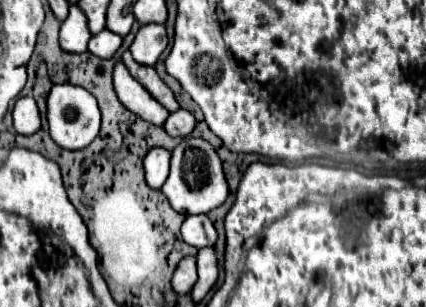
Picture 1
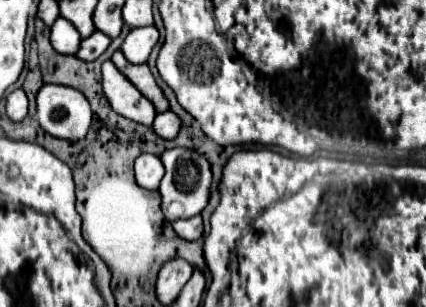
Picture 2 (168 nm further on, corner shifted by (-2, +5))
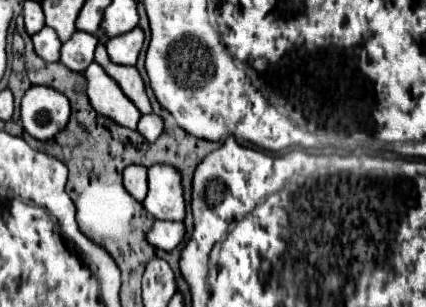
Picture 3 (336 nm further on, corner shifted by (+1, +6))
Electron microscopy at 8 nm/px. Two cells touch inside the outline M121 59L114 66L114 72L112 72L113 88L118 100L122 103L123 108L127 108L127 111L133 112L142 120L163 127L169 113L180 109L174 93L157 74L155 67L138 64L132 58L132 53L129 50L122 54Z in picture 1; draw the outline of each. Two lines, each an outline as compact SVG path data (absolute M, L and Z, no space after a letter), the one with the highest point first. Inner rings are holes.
M126 50L121 56L121 62L124 63L130 75L135 78L142 87L146 88L150 96L154 98L159 104L162 104L163 108L168 110L168 113L179 110L180 106L178 101L174 97L172 90L166 86L164 81L157 74L157 70L153 66L144 66L144 64L138 64L132 58L132 53Z
M117 62L113 71L114 92L123 108L127 108L127 111L133 112L149 124L163 127L169 116L168 110L152 98L146 88L130 75L123 62Z

